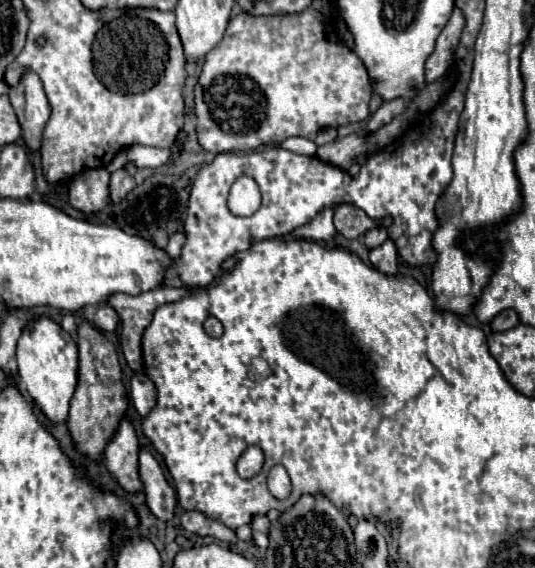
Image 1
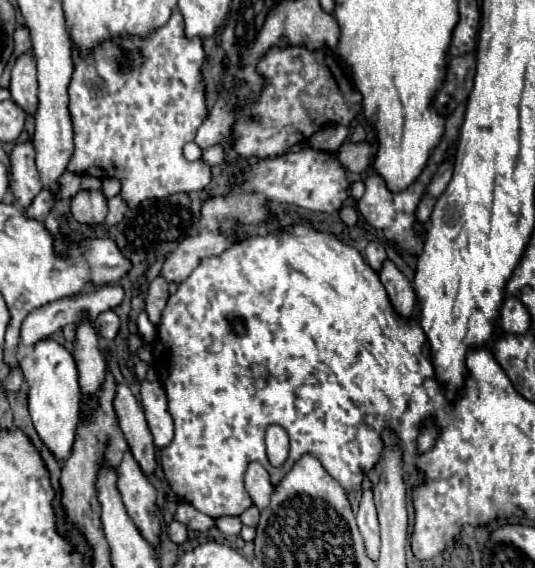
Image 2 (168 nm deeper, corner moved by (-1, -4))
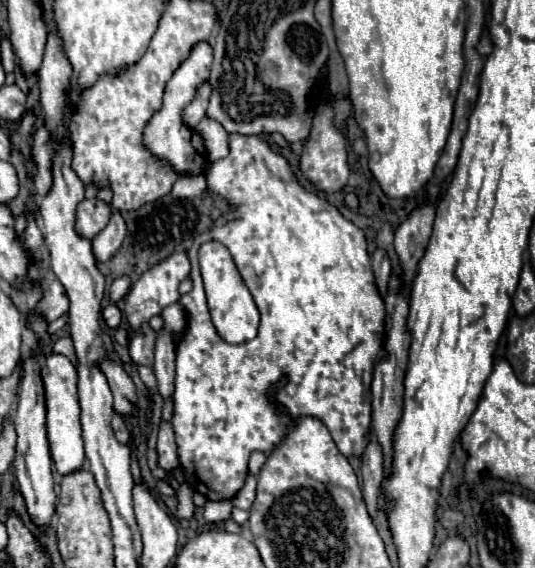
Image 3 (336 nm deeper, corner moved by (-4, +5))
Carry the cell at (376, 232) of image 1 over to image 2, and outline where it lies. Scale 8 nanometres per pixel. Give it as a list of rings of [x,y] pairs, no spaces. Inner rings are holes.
[[[370,242],[368,248],[366,248],[366,260],[368,260],[368,264],[370,264],[370,268],[372,268],[374,272],[380,272],[382,262],[386,260],[384,246],[382,246],[382,244],[376,244],[376,242]]]

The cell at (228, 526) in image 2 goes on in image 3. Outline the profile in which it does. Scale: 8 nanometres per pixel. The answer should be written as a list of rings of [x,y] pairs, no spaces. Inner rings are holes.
[[[207,501],[207,505],[205,505],[205,519],[209,523],[227,521],[227,519],[231,519],[231,509],[233,509],[231,501]]]

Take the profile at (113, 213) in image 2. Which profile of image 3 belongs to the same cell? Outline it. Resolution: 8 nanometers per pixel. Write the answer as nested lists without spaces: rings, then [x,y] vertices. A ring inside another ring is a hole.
[[[113,209],[113,215],[111,215],[107,227],[91,241],[93,243],[93,255],[99,261],[107,261],[121,247],[125,233],[127,233],[127,227],[125,227],[123,217],[117,209]]]

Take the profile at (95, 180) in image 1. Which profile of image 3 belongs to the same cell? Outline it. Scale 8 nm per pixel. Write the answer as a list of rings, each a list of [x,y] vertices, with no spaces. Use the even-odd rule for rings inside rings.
[[[99,197],[93,199],[83,199],[77,205],[77,231],[87,237],[93,239],[109,221],[111,217],[111,205],[105,203]]]

